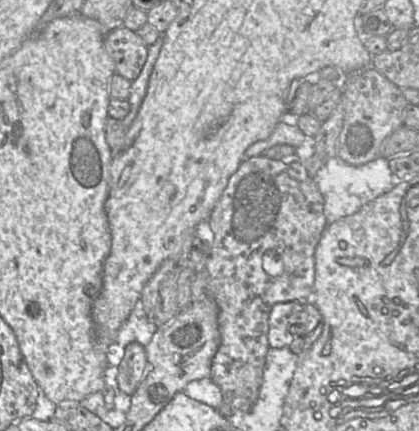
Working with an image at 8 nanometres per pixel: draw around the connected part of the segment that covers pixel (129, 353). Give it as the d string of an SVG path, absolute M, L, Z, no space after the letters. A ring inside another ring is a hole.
M137 342L129 343L124 349L124 356L117 370L118 389L131 397L145 376L146 371L145 347Z

